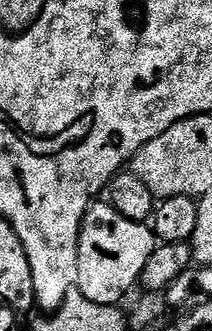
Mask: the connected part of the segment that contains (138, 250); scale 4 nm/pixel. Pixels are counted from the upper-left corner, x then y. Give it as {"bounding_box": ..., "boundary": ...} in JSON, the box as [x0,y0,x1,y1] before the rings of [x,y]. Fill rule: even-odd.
{"bounding_box":[76,202,157,305],"boundary":[[[107,202],[93,203],[80,227],[76,288],[95,304],[119,305],[119,300],[140,284],[140,276],[146,270],[146,262],[150,262],[150,254],[154,254],[157,243],[155,231],[147,223],[122,218],[122,214]]]}

